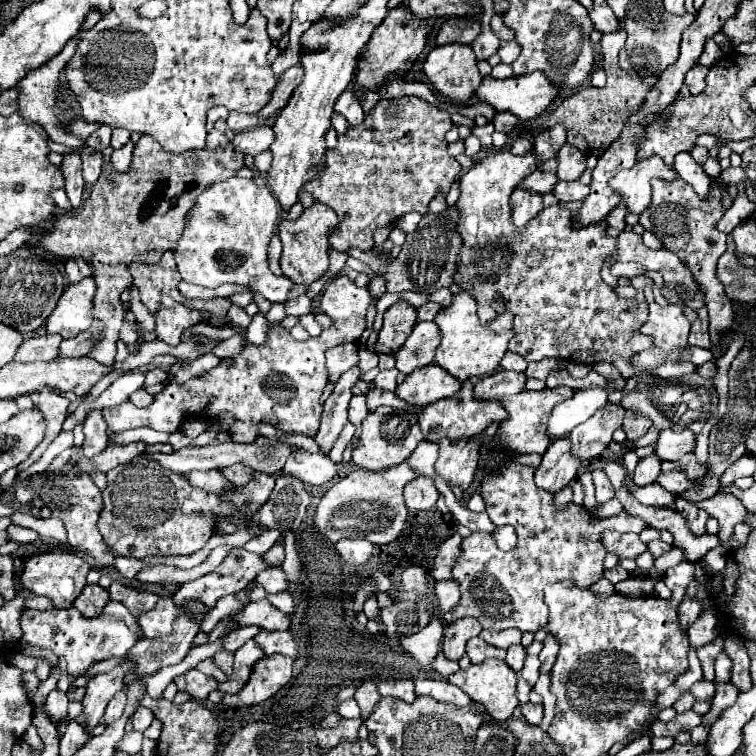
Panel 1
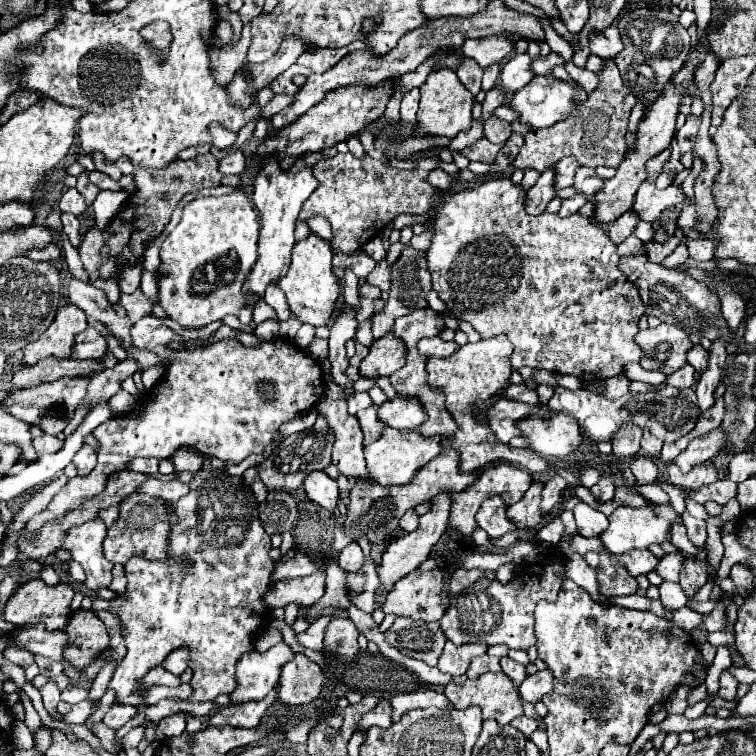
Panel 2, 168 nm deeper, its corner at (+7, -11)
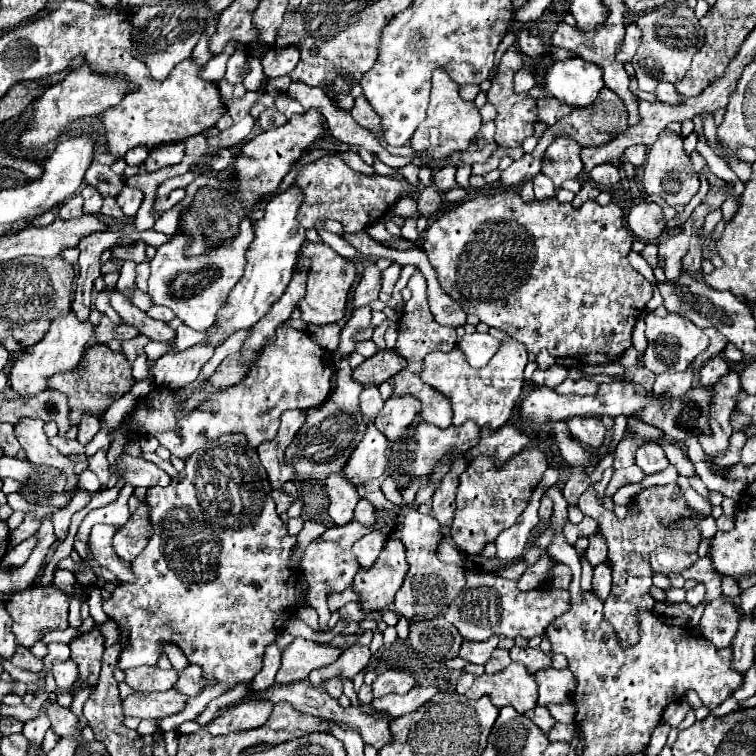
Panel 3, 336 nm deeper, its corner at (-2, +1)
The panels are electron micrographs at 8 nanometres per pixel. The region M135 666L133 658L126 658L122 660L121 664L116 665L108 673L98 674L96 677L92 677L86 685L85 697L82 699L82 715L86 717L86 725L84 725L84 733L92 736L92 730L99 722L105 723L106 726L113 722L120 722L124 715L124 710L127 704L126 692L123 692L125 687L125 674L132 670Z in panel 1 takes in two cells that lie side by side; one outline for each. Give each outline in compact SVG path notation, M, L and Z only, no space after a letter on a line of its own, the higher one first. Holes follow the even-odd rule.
M133 658L122 660L108 673L98 674L92 677L86 685L85 697L82 699L82 715L86 717L84 733L92 736L92 730L96 727L106 710L106 706L116 693L125 687L125 674L135 666Z
M120 690L119 693L116 693L115 697L112 697L106 706L101 722L105 723L106 726L112 724L113 722L120 722L122 716L124 715L126 704L126 692Z

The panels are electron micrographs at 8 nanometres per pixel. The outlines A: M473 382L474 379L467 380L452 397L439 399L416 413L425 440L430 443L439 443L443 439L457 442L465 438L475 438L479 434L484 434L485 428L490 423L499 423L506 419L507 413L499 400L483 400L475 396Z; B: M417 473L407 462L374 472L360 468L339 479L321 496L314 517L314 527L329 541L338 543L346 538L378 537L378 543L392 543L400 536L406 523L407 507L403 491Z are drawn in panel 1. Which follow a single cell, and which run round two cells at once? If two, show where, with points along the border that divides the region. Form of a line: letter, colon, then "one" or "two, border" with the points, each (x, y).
A: one
B: one

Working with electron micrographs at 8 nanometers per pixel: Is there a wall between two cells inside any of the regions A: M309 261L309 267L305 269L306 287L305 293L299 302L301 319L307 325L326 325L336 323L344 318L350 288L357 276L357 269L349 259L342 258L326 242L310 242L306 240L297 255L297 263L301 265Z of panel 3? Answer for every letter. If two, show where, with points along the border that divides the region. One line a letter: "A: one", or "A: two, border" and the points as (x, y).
A: one

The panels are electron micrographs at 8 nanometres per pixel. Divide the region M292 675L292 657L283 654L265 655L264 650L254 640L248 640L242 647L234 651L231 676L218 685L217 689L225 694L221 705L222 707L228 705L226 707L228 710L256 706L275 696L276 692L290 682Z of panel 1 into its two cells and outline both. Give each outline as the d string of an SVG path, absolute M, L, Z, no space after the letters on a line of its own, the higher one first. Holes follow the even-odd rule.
M248 640L242 647L235 649L232 674L226 681L220 683L217 689L224 694L226 692L235 694L241 691L249 679L252 668L264 656L264 650L254 640Z
M265 655L252 668L243 689L235 694L226 694L221 701L226 709L250 708L275 696L276 692L290 682L293 675L293 659L288 655Z

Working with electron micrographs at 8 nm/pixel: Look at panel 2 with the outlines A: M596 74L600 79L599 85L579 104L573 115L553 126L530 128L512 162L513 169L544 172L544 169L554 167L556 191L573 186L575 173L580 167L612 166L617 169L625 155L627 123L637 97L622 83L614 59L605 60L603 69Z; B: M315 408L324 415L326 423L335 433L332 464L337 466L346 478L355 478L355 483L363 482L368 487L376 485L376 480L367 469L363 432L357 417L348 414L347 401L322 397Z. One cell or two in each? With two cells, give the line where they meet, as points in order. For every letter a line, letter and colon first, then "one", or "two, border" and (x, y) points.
A: two, border (554, 166), (561, 158), (566, 156), (573, 156), (582, 166)
B: one

